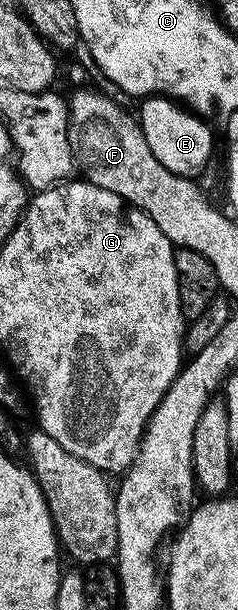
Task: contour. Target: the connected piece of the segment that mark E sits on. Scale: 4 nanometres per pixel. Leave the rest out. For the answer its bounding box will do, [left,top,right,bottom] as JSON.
[139,95,213,179]

